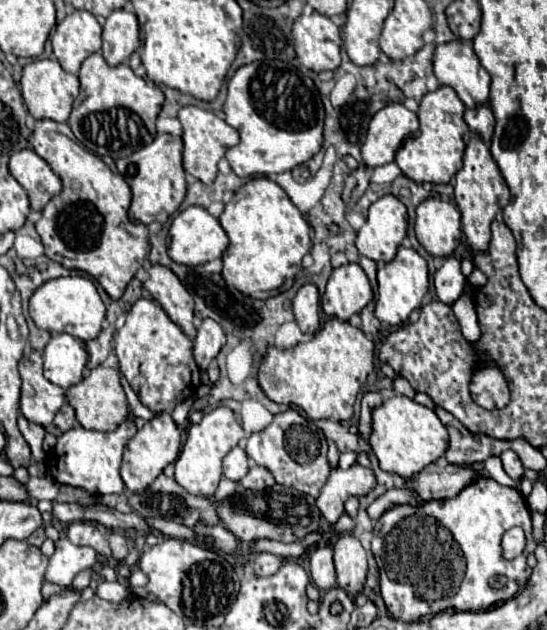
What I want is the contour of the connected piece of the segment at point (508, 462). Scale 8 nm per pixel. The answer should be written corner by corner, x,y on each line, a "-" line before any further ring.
512,450
502,452
502,454
500,454
500,460
502,460
502,464
504,464
506,474
508,474
512,480
520,480
520,478
522,478
522,474
524,474
524,466
522,466
520,458
518,458

